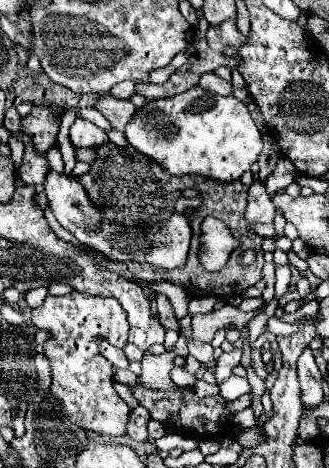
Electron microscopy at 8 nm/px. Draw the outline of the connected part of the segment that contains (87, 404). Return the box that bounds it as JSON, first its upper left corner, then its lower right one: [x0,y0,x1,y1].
[31,291,131,437]

